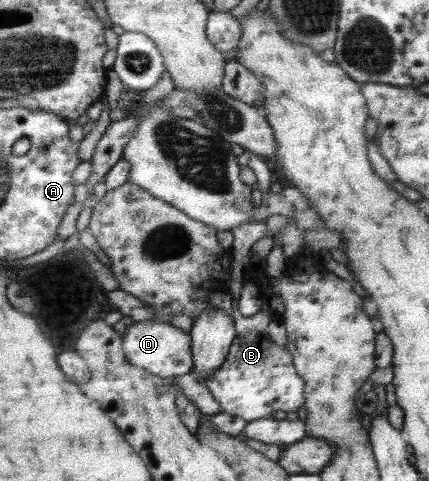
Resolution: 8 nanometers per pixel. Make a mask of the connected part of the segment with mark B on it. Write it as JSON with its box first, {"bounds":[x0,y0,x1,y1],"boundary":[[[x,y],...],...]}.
{"bounds":[202,332,304,422],"boundary":[[[242,332],[235,336],[227,358],[217,372],[202,379],[222,413],[239,416],[245,422],[269,417],[271,412],[296,412],[304,406],[303,380],[292,366],[291,353],[285,346],[276,346],[272,338],[262,332]]]}

